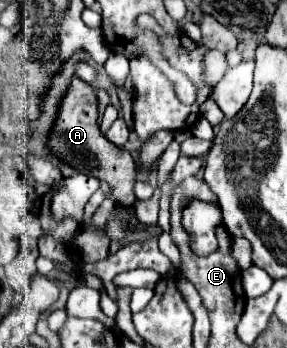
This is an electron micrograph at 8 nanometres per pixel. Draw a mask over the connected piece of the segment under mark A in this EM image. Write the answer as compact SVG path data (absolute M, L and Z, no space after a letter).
M80 78L72 80L72 86L62 102L56 128L50 134L50 146L64 162L70 162L78 172L84 172L84 174L90 174L98 180L108 182L114 192L114 200L118 204L130 208L136 202L136 196L134 196L136 166L134 166L132 154L120 146L112 146L108 142L108 138L100 132L96 92L92 86L88 86Z

